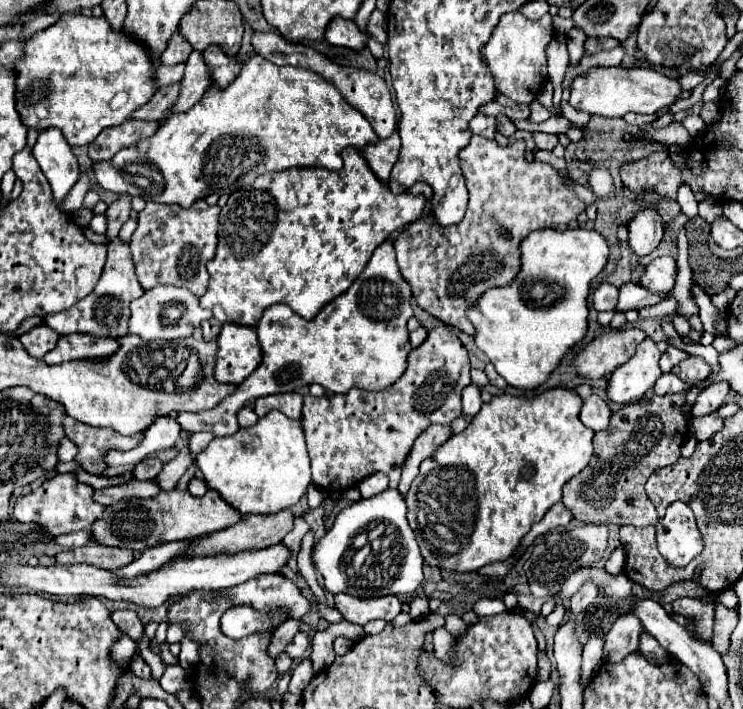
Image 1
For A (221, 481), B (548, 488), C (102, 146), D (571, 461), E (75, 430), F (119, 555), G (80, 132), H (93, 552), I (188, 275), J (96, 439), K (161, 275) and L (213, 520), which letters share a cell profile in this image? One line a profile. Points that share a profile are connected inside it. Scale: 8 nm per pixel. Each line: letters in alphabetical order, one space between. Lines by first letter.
A
B D
C
E J
F H
G
I K
L

